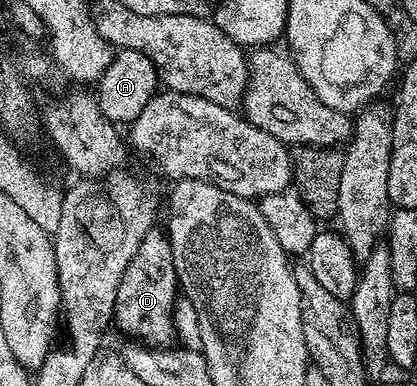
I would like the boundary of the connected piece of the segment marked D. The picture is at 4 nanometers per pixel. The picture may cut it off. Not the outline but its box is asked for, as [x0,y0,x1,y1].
[113,227,179,347]

